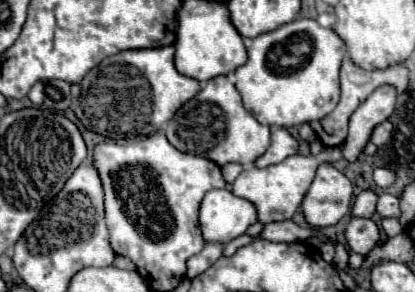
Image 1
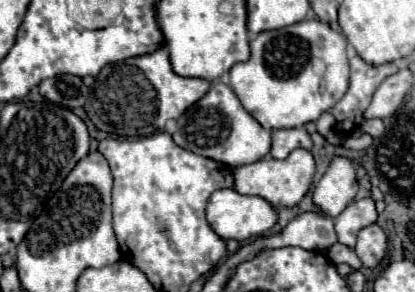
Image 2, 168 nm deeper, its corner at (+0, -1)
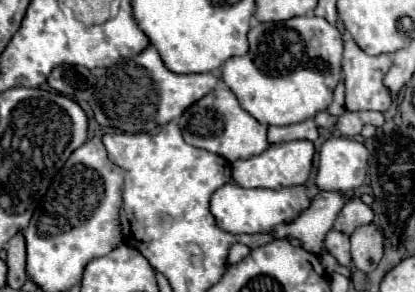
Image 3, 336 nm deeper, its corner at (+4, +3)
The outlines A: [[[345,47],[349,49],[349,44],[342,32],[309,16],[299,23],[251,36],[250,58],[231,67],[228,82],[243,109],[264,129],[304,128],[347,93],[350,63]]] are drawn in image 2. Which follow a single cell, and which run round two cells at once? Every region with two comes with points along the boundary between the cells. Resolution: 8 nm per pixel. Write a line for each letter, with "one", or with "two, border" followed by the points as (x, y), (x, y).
A: one

